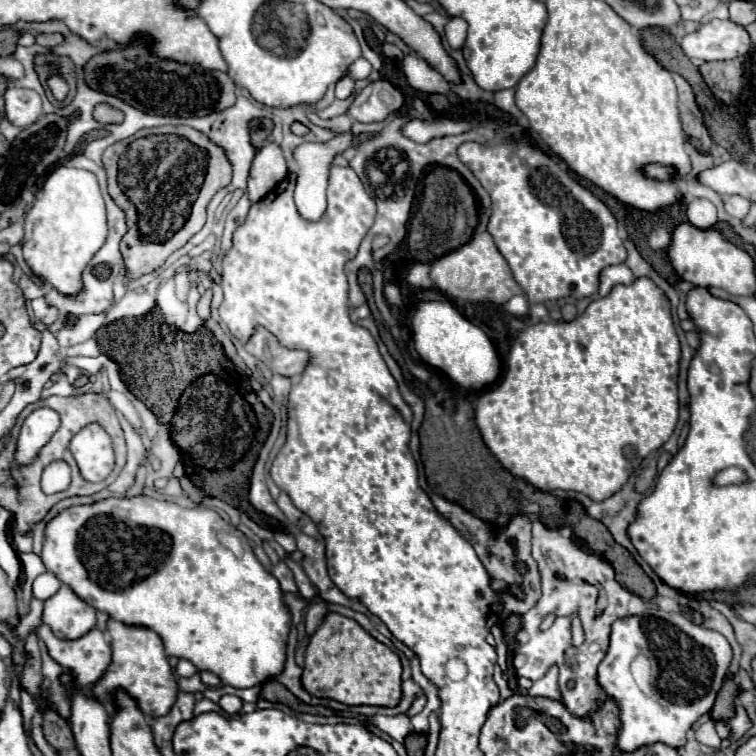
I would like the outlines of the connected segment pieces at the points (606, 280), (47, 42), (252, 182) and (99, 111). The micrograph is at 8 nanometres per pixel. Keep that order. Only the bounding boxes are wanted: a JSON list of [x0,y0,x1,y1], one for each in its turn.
[[598,265,634,297],[36,33,64,49],[248,141,288,201],[94,105,122,123]]

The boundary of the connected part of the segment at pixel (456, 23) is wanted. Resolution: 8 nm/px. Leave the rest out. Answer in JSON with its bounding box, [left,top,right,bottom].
[444,17,468,49]

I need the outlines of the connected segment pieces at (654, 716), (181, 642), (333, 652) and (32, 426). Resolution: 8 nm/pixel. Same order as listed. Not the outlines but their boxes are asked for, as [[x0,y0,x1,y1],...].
[[598,607,732,751],[40,495,290,687],[302,613,402,707],[16,409,60,463]]

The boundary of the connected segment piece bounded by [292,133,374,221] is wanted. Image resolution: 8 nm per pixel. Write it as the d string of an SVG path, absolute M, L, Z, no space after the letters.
M342 133L338 137L334 137L328 143L302 143L294 149L294 163L296 163L296 189L294 189L294 203L298 207L298 213L306 219L306 221L318 221L320 217L324 217L324 209L328 205L326 201L326 189L328 189L328 173L332 167L332 161L336 155L344 153L354 139L370 139L374 133L368 135L352 135L352 133Z

